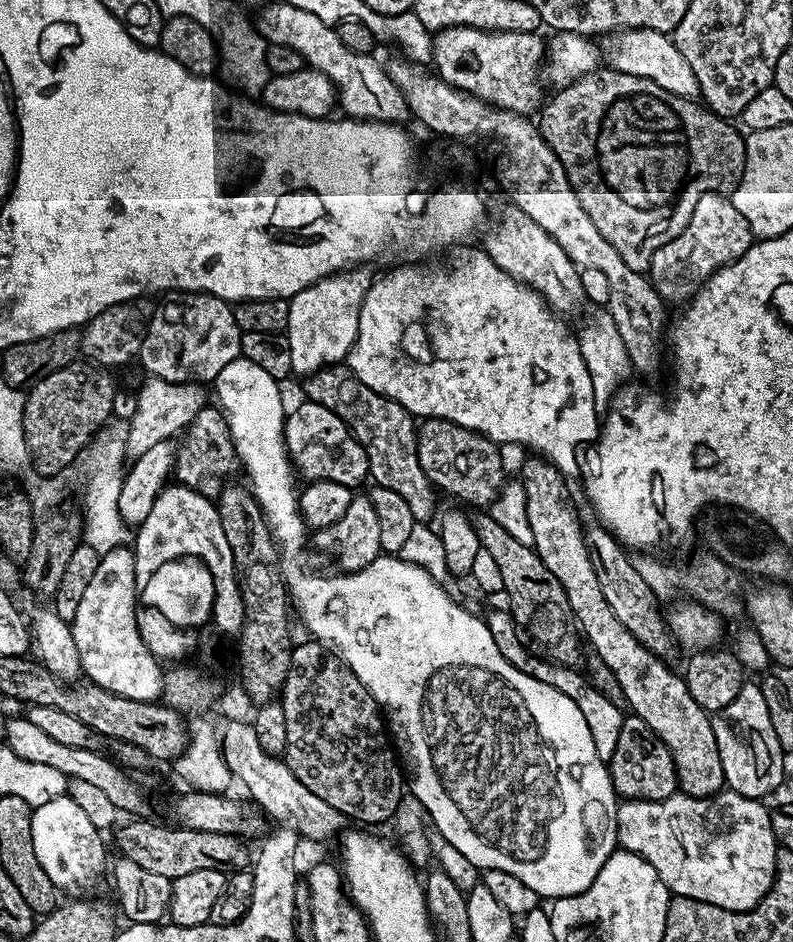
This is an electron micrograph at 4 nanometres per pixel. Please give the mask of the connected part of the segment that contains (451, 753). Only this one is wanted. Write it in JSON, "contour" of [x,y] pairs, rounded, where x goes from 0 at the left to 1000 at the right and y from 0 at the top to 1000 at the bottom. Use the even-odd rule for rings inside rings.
{"contour":[[[306,380],[290,384],[280,397],[270,404],[276,432],[285,438],[288,455],[293,462],[293,468],[298,475],[301,492],[313,500],[318,508],[315,521],[333,542],[343,569],[348,572],[348,581],[353,584],[353,593],[358,601],[358,617],[363,619],[363,632],[367,640],[378,644],[378,654],[388,666],[387,674],[397,677],[402,683],[415,687],[434,705],[467,732],[475,747],[487,757],[487,764],[496,774],[504,776],[504,786],[509,789],[509,803],[512,820],[517,825],[517,841],[533,856],[544,878],[555,882],[554,891],[561,896],[573,898],[583,911],[593,911],[593,915],[603,923],[638,924],[638,928],[648,928],[648,932],[658,932],[668,945],[673,945],[682,953],[705,953],[707,951],[723,951],[734,949],[754,932],[754,924],[764,919],[764,911],[778,903],[777,895],[777,859],[779,846],[772,833],[772,822],[768,812],[749,796],[749,783],[744,779],[744,771],[739,771],[739,762],[734,762],[734,754],[724,749],[709,732],[699,732],[699,728],[689,728],[689,724],[678,724],[668,715],[658,715],[628,690],[628,682],[618,673],[614,661],[605,658],[595,650],[589,650],[578,638],[570,637],[567,630],[560,625],[561,621],[549,616],[532,601],[520,599],[515,594],[506,594],[499,588],[480,588],[467,601],[462,601],[454,607],[427,609],[429,611],[392,611],[383,607],[378,600],[378,589],[383,586],[383,576],[391,573],[391,562],[383,555],[383,547],[378,544],[378,528],[376,525],[375,502],[368,496],[368,489],[363,487],[363,476],[358,471],[358,447],[361,445],[361,432],[358,433],[358,420],[353,417],[354,404],[340,401],[335,393],[320,389],[320,384]]]}

